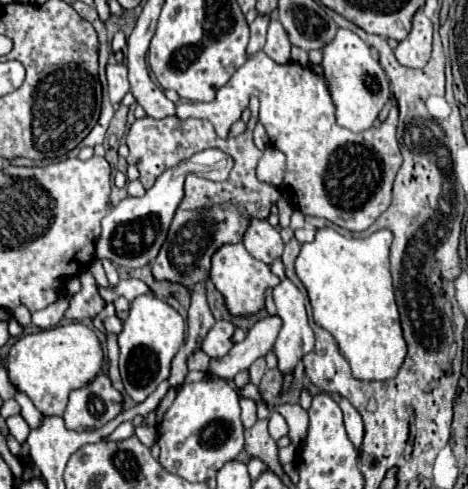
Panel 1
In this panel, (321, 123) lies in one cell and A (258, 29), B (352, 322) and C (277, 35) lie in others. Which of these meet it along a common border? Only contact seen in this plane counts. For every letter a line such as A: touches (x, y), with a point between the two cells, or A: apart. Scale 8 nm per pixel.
A: touches (255, 54)
B: touches (348, 229)
C: touches (274, 59)

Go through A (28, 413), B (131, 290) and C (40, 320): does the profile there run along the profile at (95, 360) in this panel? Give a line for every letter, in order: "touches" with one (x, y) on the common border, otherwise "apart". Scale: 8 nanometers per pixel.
A: touches (31, 401)
B: apart
C: touches (48, 328)

